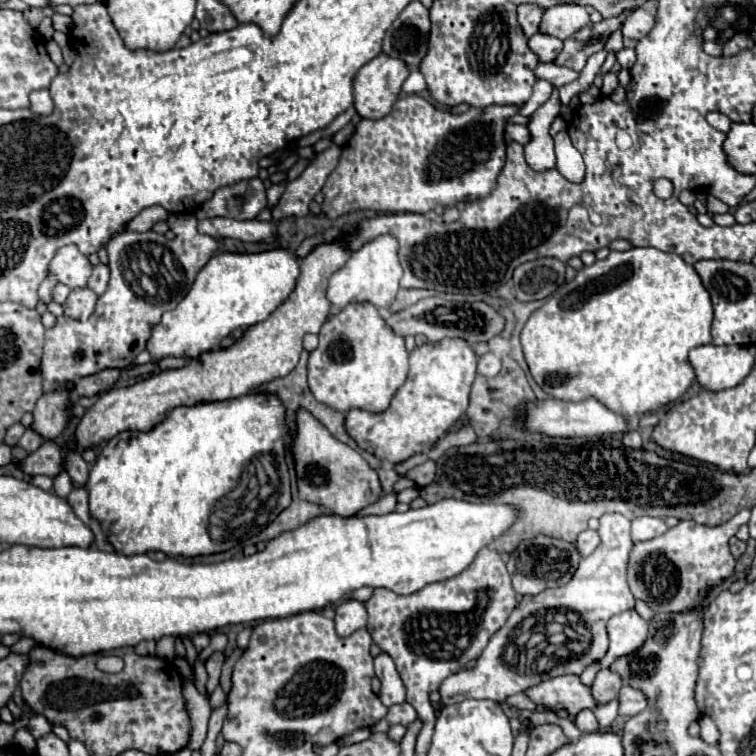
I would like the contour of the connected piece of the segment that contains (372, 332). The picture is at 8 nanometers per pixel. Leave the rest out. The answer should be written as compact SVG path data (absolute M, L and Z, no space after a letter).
M370 302L348 304L338 314L328 318L320 328L320 344L310 354L308 360L308 386L318 402L332 406L334 410L346 414L350 408L362 408L370 412L380 412L388 408L394 392L404 384L408 376L408 350L404 338L398 336L382 318L380 310Z

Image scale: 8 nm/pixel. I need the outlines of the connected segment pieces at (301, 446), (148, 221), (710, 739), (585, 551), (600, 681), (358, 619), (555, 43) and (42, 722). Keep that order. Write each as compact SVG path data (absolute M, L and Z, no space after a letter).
M306 410L298 412L298 434L294 440L294 462L298 474L300 498L332 508L340 516L354 516L382 496L382 484L376 470L350 446L332 438L328 430Z
M150 206L150 208L144 208L144 210L128 224L128 230L146 232L146 230L152 228L154 222L166 220L166 218L168 218L168 212L166 212L162 206Z
M702 716L698 722L700 722L700 738L704 742L708 742L708 744L716 744L718 742L718 736L720 736L716 724L708 716Z
M584 530L576 540L576 548L582 556L592 554L598 548L598 544L600 544L600 536L596 530Z
M602 668L596 674L592 690L596 690L596 698L600 698L600 704L606 704L606 702L610 702L612 698L618 696L622 686L624 686L624 680L614 670Z
M346 598L342 604L336 606L336 632L340 636L348 636L358 628L366 626L366 608L362 602L354 598Z
M536 32L534 36L530 36L530 46L538 54L540 62L554 62L562 50L562 40L550 34Z
M32 714L28 728L36 738L40 738L40 734L48 734L52 730L52 724L42 714Z

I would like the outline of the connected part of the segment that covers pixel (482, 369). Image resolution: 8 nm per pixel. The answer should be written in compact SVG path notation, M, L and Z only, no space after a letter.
M486 352L480 360L478 360L478 372L482 376L496 376L500 372L500 358Z

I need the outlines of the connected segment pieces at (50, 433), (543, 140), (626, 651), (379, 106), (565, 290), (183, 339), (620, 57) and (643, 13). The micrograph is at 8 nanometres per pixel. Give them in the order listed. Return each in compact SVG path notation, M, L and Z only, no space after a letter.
M60 386L52 394L44 394L34 408L34 422L30 430L34 430L38 436L50 440L58 438L66 426L66 406L70 404L70 398L66 394L66 386Z
M554 88L552 96L546 104L542 104L526 124L530 132L530 140L524 144L524 158L528 166L536 172L544 172L556 166L556 154L554 154L554 140L550 136L552 120L560 114L560 100L558 90Z
M626 610L608 620L608 638L610 646L600 660L602 666L610 666L614 660L638 652L648 638L648 624L636 614L636 610Z
M378 54L366 66L362 66L354 78L354 106L362 118L382 118L392 108L394 100L400 96L400 86L408 78L410 68L400 60L388 54Z
M630 248L630 250L624 250L624 252L612 250L608 258L596 260L592 266L586 266L586 268L578 270L578 274L576 274L576 278L572 282L566 282L564 286L560 286L560 290L556 290L556 294L552 298L548 298L548 302L544 306L540 306L528 318L520 340L522 340L524 358L528 362L532 378L550 396L554 396L558 400L572 400L572 402L582 402L586 398L596 398L608 410L612 410L612 412L616 412L620 416L642 416L646 412L654 412L658 408L664 408L664 406L672 404L696 380L696 370L692 368L692 364L688 360L688 352L692 348L696 348L696 346L712 342L712 336L710 336L712 320L714 320L714 308L712 308L710 294L708 294L706 286L702 284L702 280L700 280L698 272L694 270L692 264L688 264L678 254L662 252L658 248Z
M286 248L258 254L220 252L198 272L190 292L174 308L162 314L160 326L148 340L152 360L164 356L198 356L216 346L234 328L248 328L266 320L292 294L300 276L300 260Z
M622 48L620 52L616 52L616 60L618 60L618 64L620 64L622 68L628 70L628 68L636 62L636 54L634 54L632 48Z
M636 8L622 24L622 34L626 38L640 40L652 30L652 26L654 26L654 14L646 8Z

